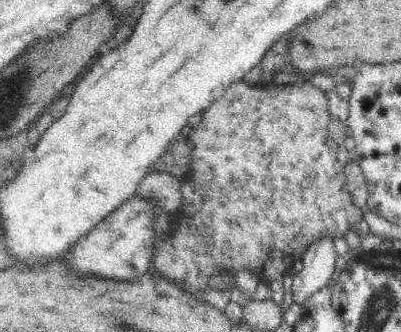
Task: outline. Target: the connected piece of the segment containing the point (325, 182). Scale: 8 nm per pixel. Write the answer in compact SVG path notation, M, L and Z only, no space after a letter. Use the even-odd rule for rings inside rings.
M302 77L299 82L284 86L274 84L274 86L269 88L252 87L241 80L234 82L215 102L211 103L211 106L204 109L202 113L201 122L187 131L187 138L193 144L193 150L190 149L191 156L188 162L188 170L184 176L179 178L182 205L173 214L174 222L169 232L155 245L151 270L157 270L163 278L167 278L167 280L183 286L185 291L196 295L208 290L209 280L223 272L223 269L226 269L231 274L249 270L249 272L252 272L259 278L259 281L264 281L270 286L271 298L278 305L281 305L283 296L285 296L283 278L285 278L286 273L293 267L295 261L299 260L299 258L301 259L303 254L307 252L307 248L315 240L325 238L325 236L332 236L333 239L335 236L343 238L349 232L351 226L355 226L359 220L363 219L363 210L361 210L360 206L353 203L353 197L349 193L347 179L345 179L345 173L343 172L343 165L336 159L339 146L331 141L329 131L327 130L331 115L326 91L313 86L309 81L309 77Z

